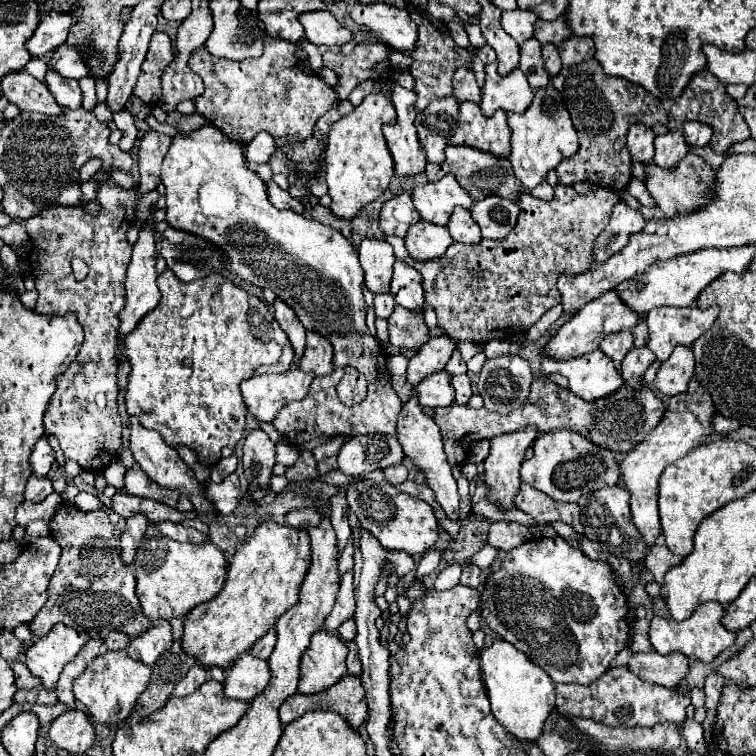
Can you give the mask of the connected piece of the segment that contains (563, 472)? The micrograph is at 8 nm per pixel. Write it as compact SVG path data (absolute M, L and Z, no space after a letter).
M552 431L538 435L534 441L534 455L532 459L522 463L522 481L536 487L538 491L546 493L556 501L574 503L582 493L596 491L604 485L614 485L618 481L620 469L618 459L608 449L600 449L592 445L586 437L572 433L572 431Z

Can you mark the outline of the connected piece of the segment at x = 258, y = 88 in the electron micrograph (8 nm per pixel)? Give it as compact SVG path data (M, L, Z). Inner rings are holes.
M264 33L264 53L258 59L244 59L244 61L230 61L230 59L218 59L212 57L206 47L198 47L190 57L190 67L194 73L198 73L204 81L204 93L194 99L194 107L198 115L206 117L214 127L224 131L232 141L240 145L248 145L260 131L270 133L274 139L294 137L296 141L306 141L314 135L316 119L322 117L326 111L334 109L338 105L336 91L324 83L324 79L318 73L304 73L298 63L296 51L300 49L298 43L290 43L284 39L274 39L268 33Z

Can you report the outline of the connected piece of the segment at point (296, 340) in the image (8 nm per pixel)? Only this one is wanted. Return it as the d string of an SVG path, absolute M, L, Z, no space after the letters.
M276 297L276 301L274 301L274 317L280 323L280 327L286 331L286 335L288 335L288 339L290 339L294 351L296 351L294 363L298 363L298 357L304 351L304 345L306 345L306 329L304 329L304 325L300 323L300 319L292 311L292 307L286 305L280 297Z

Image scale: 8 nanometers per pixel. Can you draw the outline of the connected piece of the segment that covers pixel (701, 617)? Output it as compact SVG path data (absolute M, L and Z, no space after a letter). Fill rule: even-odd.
M658 597L652 601L654 605L654 619L650 623L650 643L652 647L660 653L660 655L670 655L674 651L684 653L686 657L694 657L700 659L702 663L710 663L714 661L724 649L732 647L736 641L736 633L730 633L724 629L722 625L722 617L724 617L724 607L720 607L716 601L708 601L704 605L700 605L700 609L696 609L696 613L692 613L690 619L686 621L674 621L666 611L664 599Z

